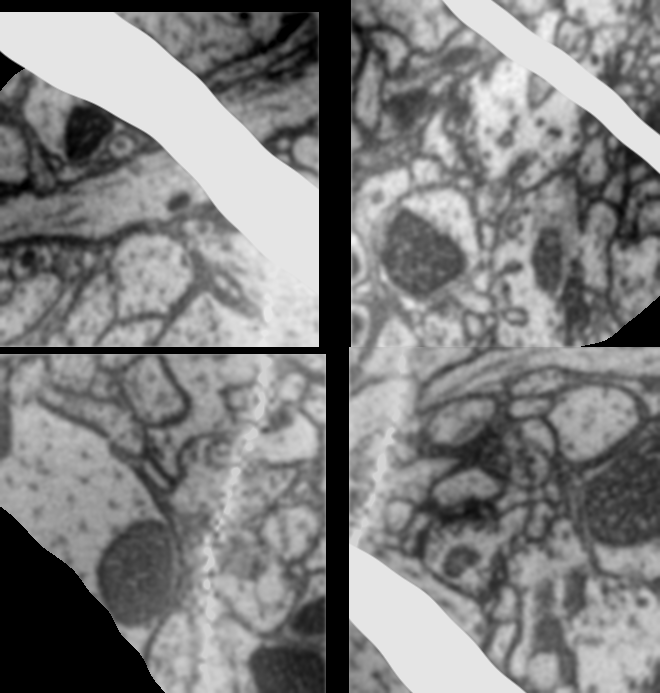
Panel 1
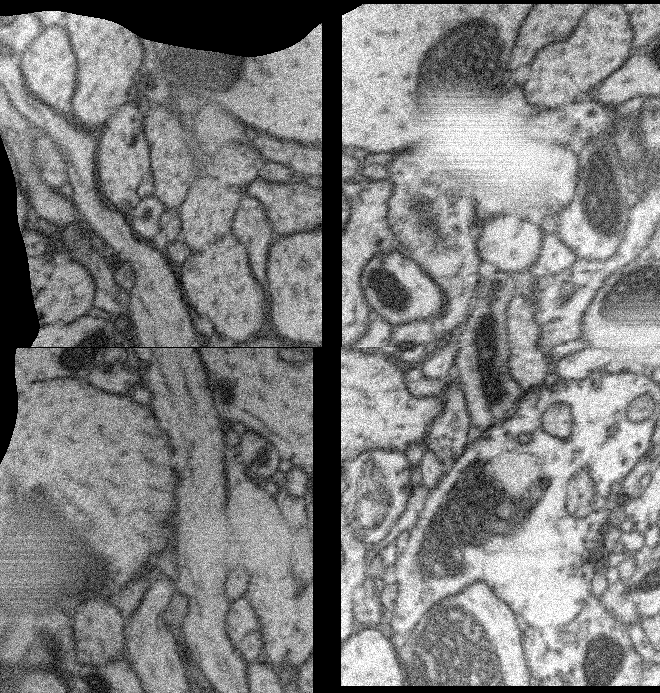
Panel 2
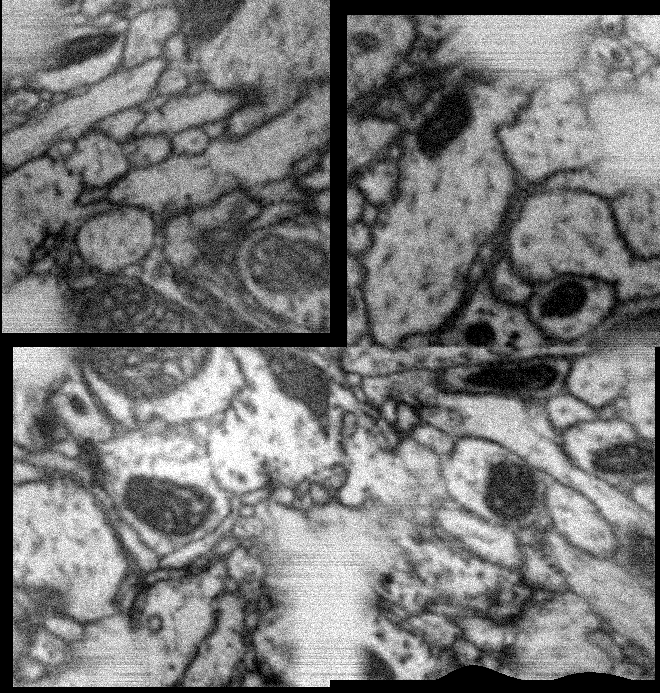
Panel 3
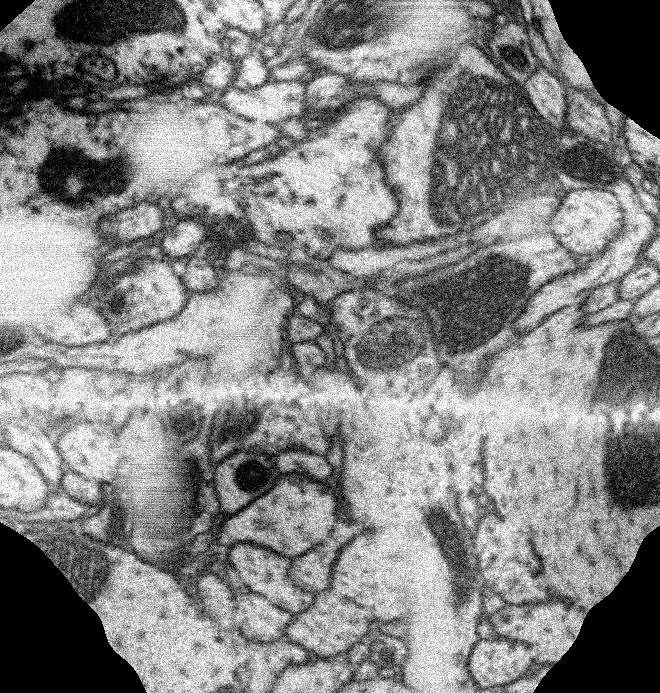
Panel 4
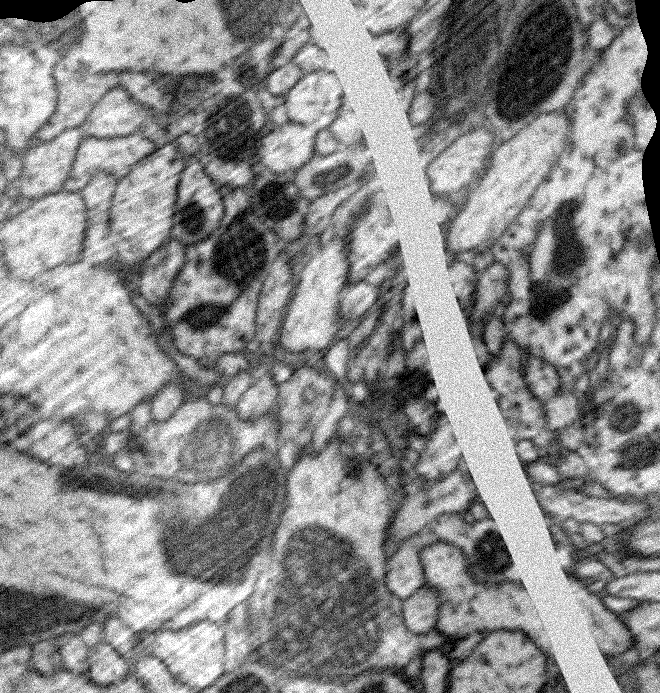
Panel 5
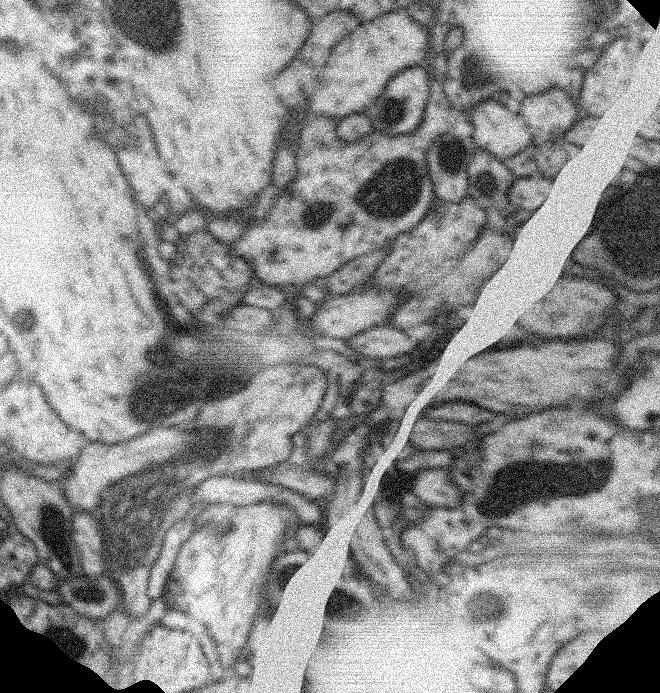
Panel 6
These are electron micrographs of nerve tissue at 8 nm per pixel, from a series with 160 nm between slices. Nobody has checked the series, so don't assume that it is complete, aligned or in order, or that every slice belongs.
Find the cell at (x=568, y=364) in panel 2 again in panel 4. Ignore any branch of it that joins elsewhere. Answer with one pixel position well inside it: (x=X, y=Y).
(x=184, y=238)

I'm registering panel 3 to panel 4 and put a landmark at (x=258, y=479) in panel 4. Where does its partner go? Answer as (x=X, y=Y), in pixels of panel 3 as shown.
(x=575, y=277)

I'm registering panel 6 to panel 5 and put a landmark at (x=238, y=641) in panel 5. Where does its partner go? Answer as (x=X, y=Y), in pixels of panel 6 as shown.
(x=91, y=461)

